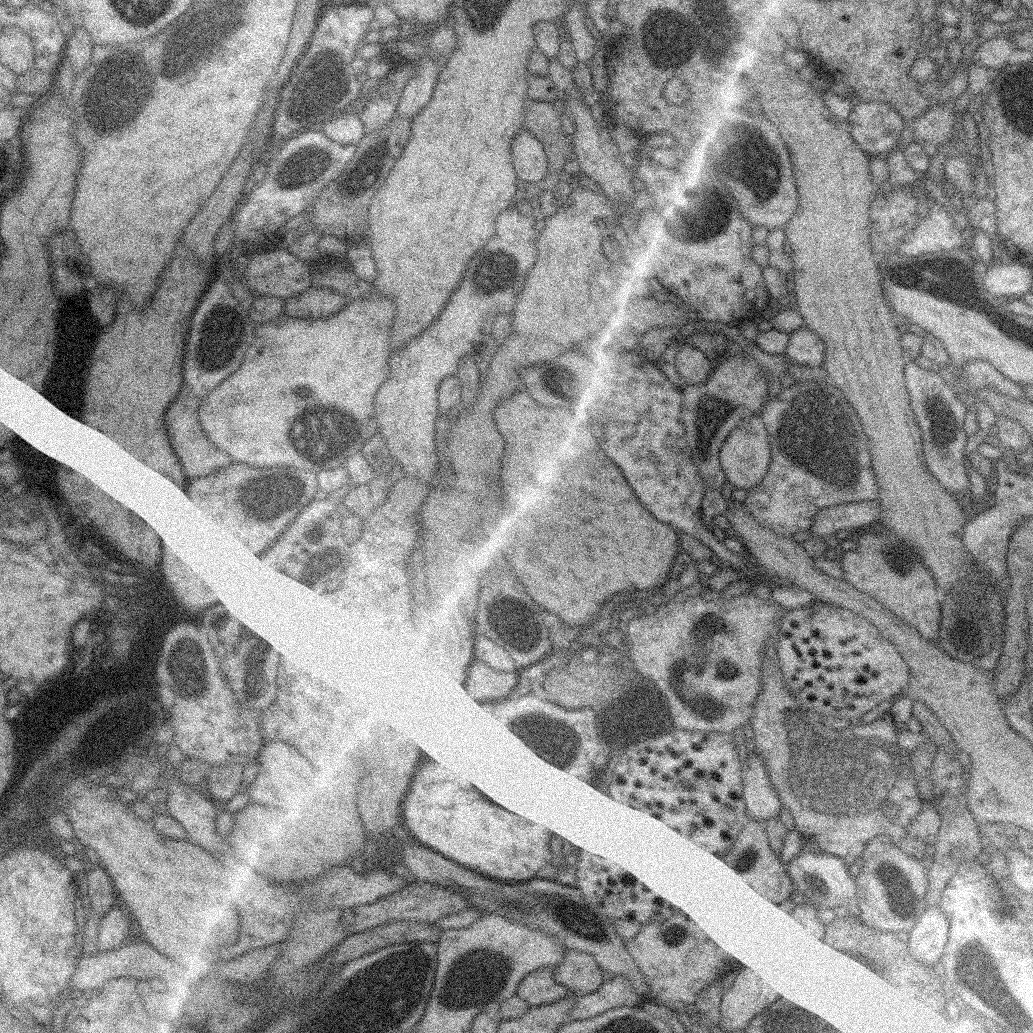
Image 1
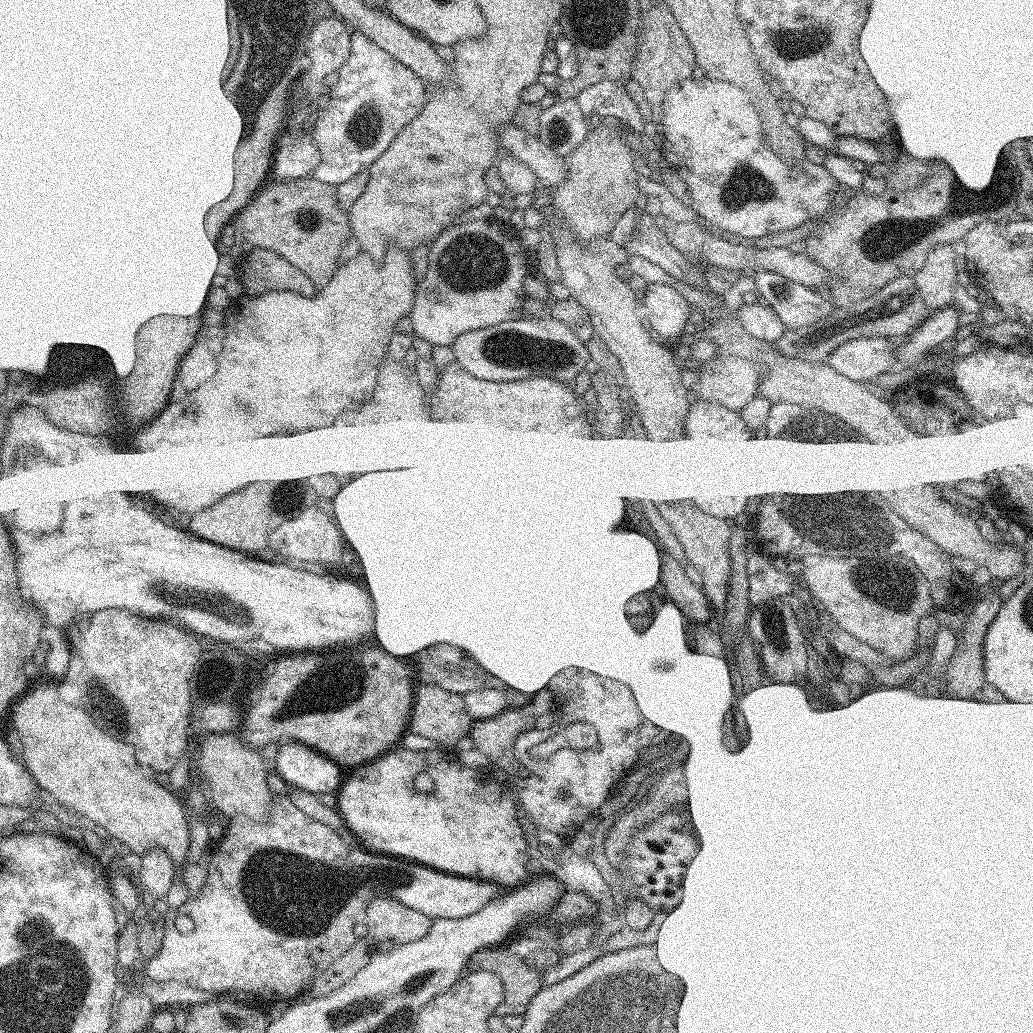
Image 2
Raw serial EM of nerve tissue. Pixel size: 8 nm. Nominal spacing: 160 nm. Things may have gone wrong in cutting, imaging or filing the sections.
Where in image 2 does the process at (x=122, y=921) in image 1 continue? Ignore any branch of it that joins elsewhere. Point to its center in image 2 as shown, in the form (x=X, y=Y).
(x=158, y=868)

